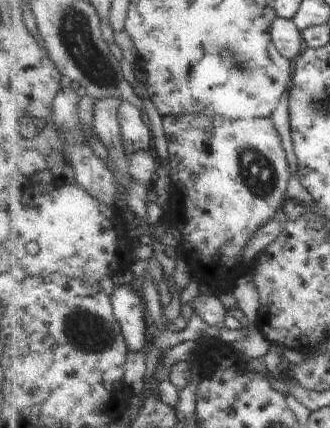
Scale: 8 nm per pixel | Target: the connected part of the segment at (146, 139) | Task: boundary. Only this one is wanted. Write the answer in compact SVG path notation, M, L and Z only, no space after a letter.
M127 99L121 101L118 119L128 157L142 150L152 151L153 135L143 111Z

